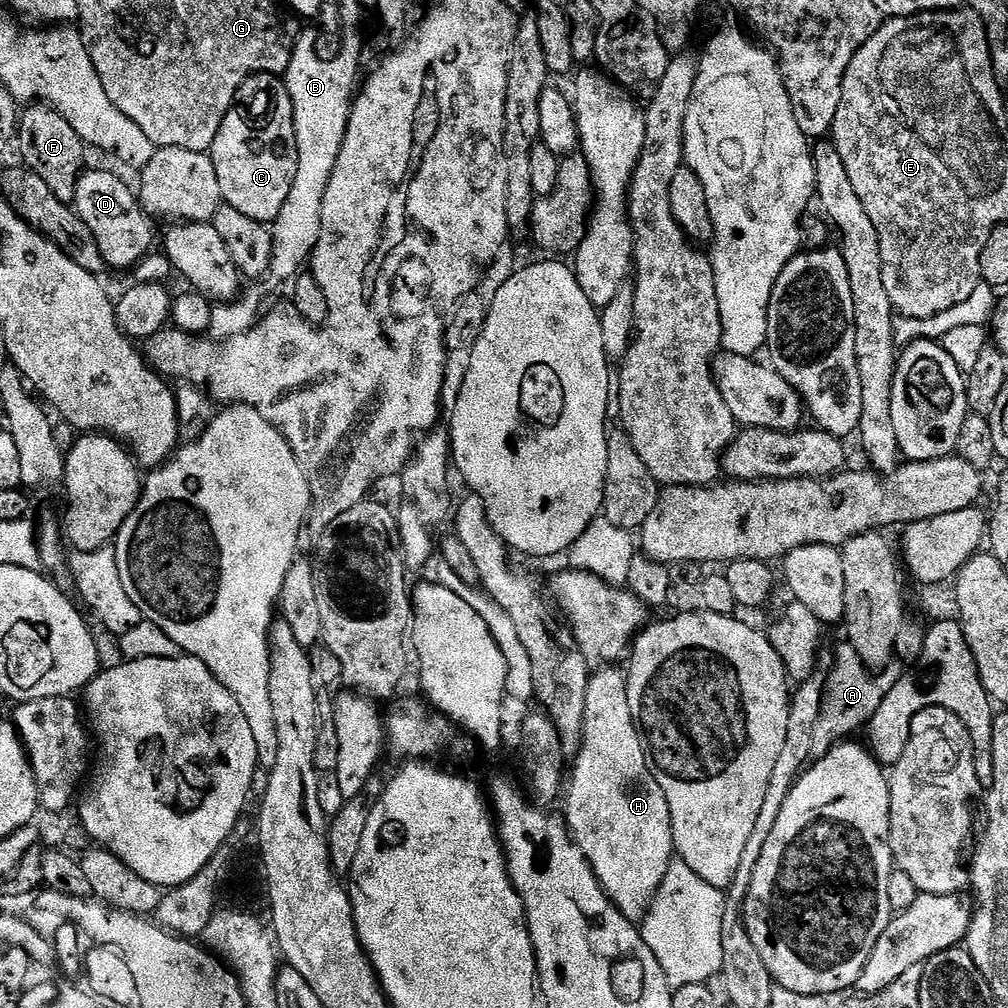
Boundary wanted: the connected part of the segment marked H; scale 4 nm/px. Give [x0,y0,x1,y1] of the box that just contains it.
[566,666,674,922]

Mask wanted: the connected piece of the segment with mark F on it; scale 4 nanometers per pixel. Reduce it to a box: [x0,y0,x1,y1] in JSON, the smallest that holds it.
[18,102,86,205]

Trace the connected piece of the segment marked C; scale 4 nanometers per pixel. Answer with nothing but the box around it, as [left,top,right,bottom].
[210,72,298,225]

